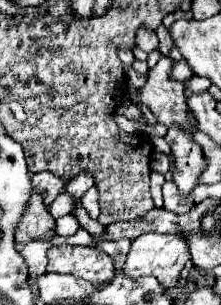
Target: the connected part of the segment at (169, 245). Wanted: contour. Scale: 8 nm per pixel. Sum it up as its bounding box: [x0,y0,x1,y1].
[123,233,189,289]

